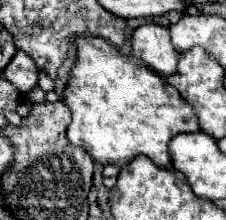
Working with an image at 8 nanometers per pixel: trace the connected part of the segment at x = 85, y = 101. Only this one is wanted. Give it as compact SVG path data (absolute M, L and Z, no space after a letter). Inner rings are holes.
M80 35L74 43L78 45L78 61L70 71L70 81L64 89L62 99L72 111L72 123L68 125L68 141L84 147L90 153L90 157L102 165L112 163L116 167L126 167L130 159L134 159L136 155L146 155L158 167L168 169L170 139L178 133L194 133L200 129L194 109L186 103L186 99L180 97L176 89L172 89L170 83L166 83L164 77L154 73L144 61L122 55L116 47L112 47L100 37Z

